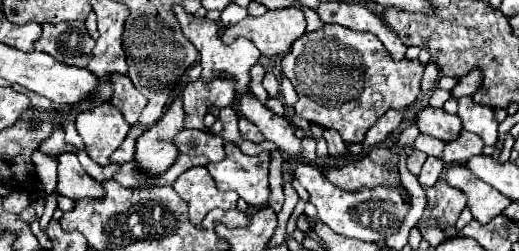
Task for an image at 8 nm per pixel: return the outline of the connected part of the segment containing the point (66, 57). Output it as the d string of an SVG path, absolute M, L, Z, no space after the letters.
M57 22L43 26L41 38L35 42L35 50L51 54L63 64L85 68L91 60L95 40L89 36L85 22Z

